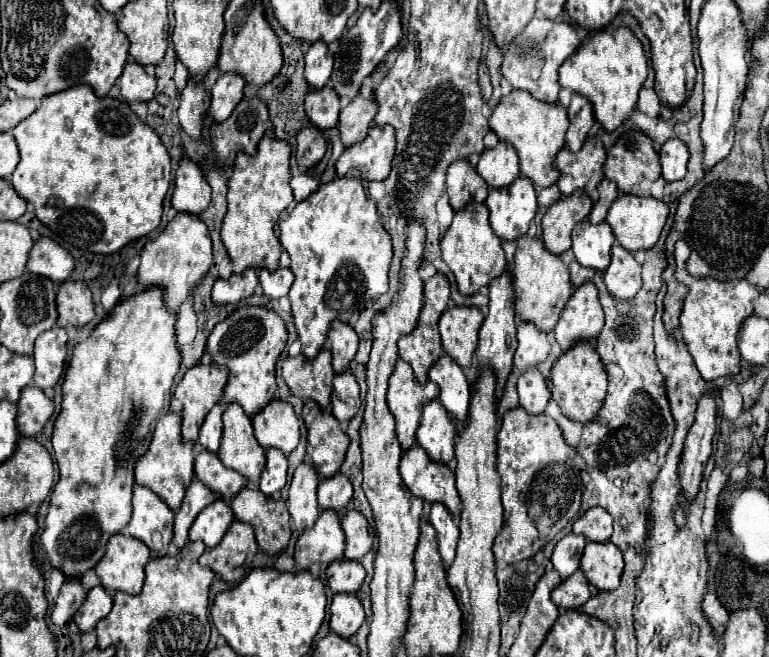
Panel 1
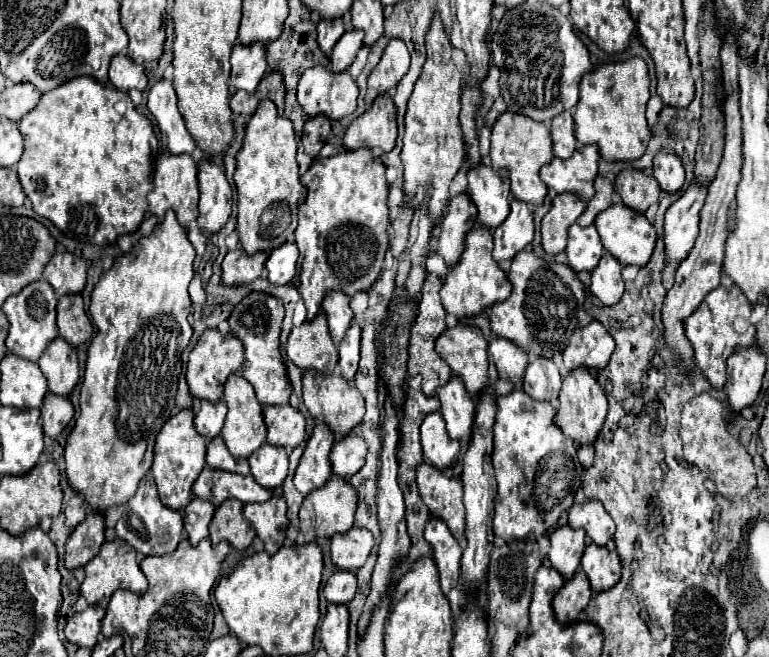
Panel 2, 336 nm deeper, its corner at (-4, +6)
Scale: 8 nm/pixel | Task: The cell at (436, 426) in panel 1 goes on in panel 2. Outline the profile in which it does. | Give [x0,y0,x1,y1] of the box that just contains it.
[421,413,459,469]

